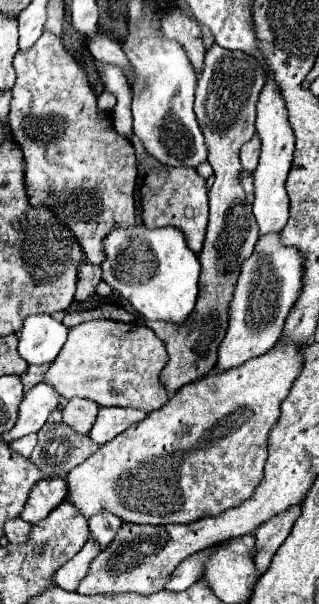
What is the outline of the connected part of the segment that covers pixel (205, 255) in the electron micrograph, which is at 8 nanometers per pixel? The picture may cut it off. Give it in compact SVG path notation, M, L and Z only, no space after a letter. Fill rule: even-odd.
M214 44L206 50L204 70L198 76L194 112L198 124L206 136L208 162L214 168L214 186L208 192L210 198L210 220L206 228L204 248L198 256L202 264L200 272L200 294L198 304L184 326L150 322L146 326L164 342L168 352L168 364L160 372L160 384L168 392L176 392L184 384L190 384L214 370L218 360L218 346L226 336L228 328L228 308L234 296L234 286L242 268L242 262L252 254L258 240L258 224L252 216L252 206L246 204L246 194L238 184L238 174L242 172L238 152L242 144L252 140L256 134L256 102L266 84L266 72L262 64L246 52L224 50Z

